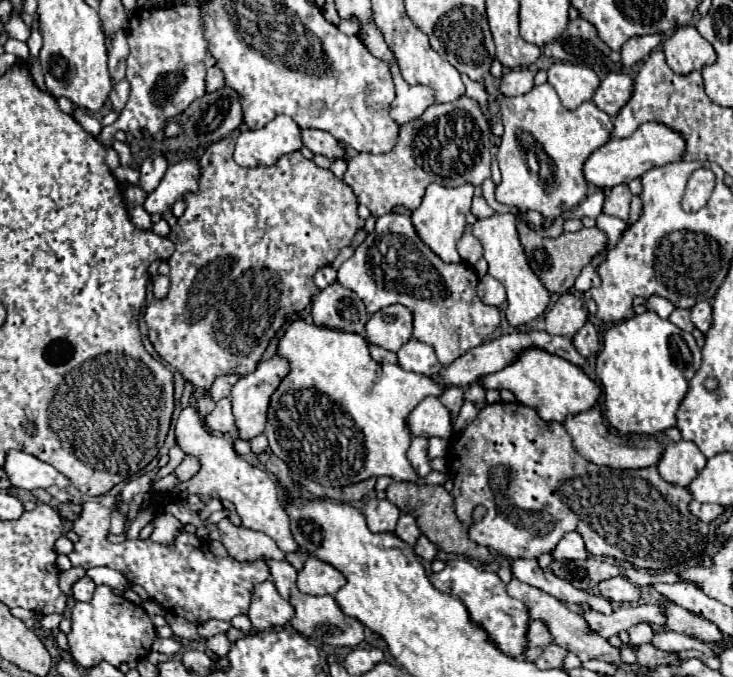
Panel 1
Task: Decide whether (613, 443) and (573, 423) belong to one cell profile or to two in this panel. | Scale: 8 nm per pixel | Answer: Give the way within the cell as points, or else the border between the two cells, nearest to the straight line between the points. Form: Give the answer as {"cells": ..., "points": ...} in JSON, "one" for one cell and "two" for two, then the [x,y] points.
{"cells":"one","points":[[611,444]]}

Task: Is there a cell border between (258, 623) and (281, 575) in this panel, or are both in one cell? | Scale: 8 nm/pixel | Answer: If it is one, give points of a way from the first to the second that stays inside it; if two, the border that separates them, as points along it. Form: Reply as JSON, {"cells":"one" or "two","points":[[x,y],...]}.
{"cells":"two","points":[[270,579],[275,584],[275,588],[277,588],[281,598],[287,600],[295,609],[294,616],[287,626]]}

